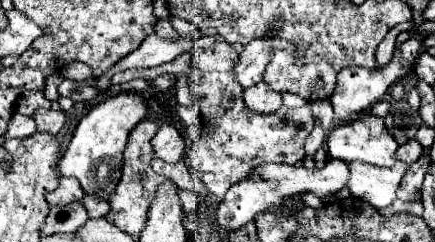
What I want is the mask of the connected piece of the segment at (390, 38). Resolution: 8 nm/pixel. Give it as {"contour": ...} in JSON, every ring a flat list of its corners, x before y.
{"contour":[[409,20,393,27,380,43,376,51,377,67,383,67,390,61,394,53,394,45,396,37,402,32,407,31,412,27,413,21]]}

